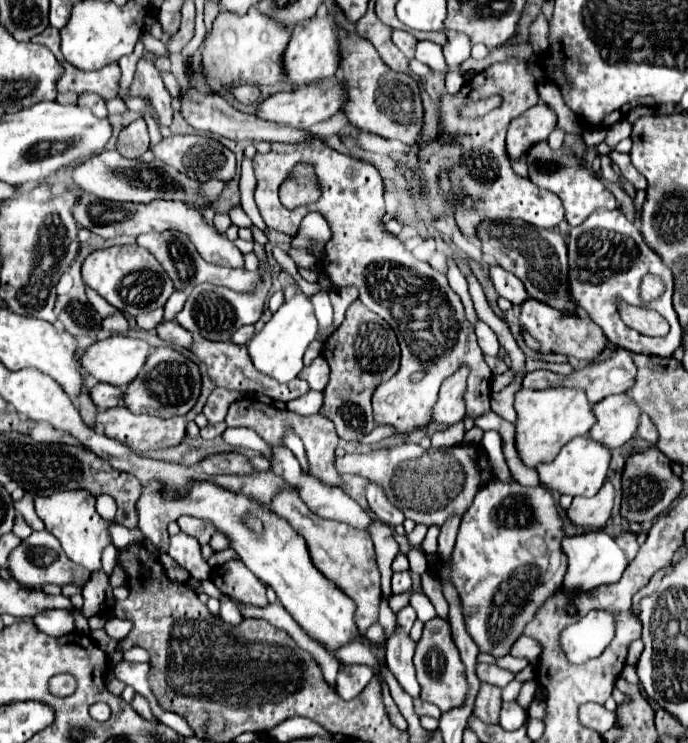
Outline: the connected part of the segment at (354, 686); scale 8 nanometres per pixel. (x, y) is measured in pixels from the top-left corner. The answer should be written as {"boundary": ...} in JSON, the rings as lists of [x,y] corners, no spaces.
{"boundary":[[[350,666],[348,672],[338,672],[338,680],[336,680],[336,692],[340,698],[344,700],[352,700],[356,698],[366,684],[372,680],[372,668],[368,666]]]}

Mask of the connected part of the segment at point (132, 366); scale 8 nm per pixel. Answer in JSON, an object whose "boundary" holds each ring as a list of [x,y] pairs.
{"boundary":[[[116,334],[90,344],[80,356],[80,366],[98,382],[124,388],[138,376],[148,354],[148,342]]]}

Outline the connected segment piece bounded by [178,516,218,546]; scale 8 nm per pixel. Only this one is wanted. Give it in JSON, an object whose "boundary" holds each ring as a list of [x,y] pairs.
{"boundary":[[[180,516],[178,524],[180,524],[182,532],[186,532],[192,538],[196,538],[202,546],[210,542],[210,538],[212,538],[214,532],[218,532],[214,528],[214,524],[210,524],[210,520],[198,520],[194,516]]]}

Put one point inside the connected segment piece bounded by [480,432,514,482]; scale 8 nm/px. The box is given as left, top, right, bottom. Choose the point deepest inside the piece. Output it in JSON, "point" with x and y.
{"point":[491,442]}

